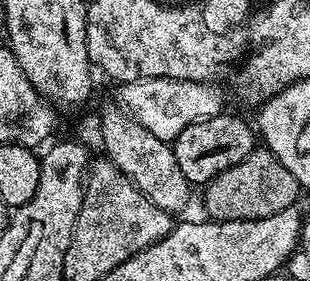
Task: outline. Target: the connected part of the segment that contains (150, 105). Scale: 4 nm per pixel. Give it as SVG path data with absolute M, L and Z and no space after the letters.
M138 78L118 87L117 102L137 120L137 124L141 124L141 128L149 128L157 140L171 144L177 136L181 136L181 132L185 132L185 128L189 128L189 124L197 124L224 113L223 90L219 86L222 85L180 78Z

